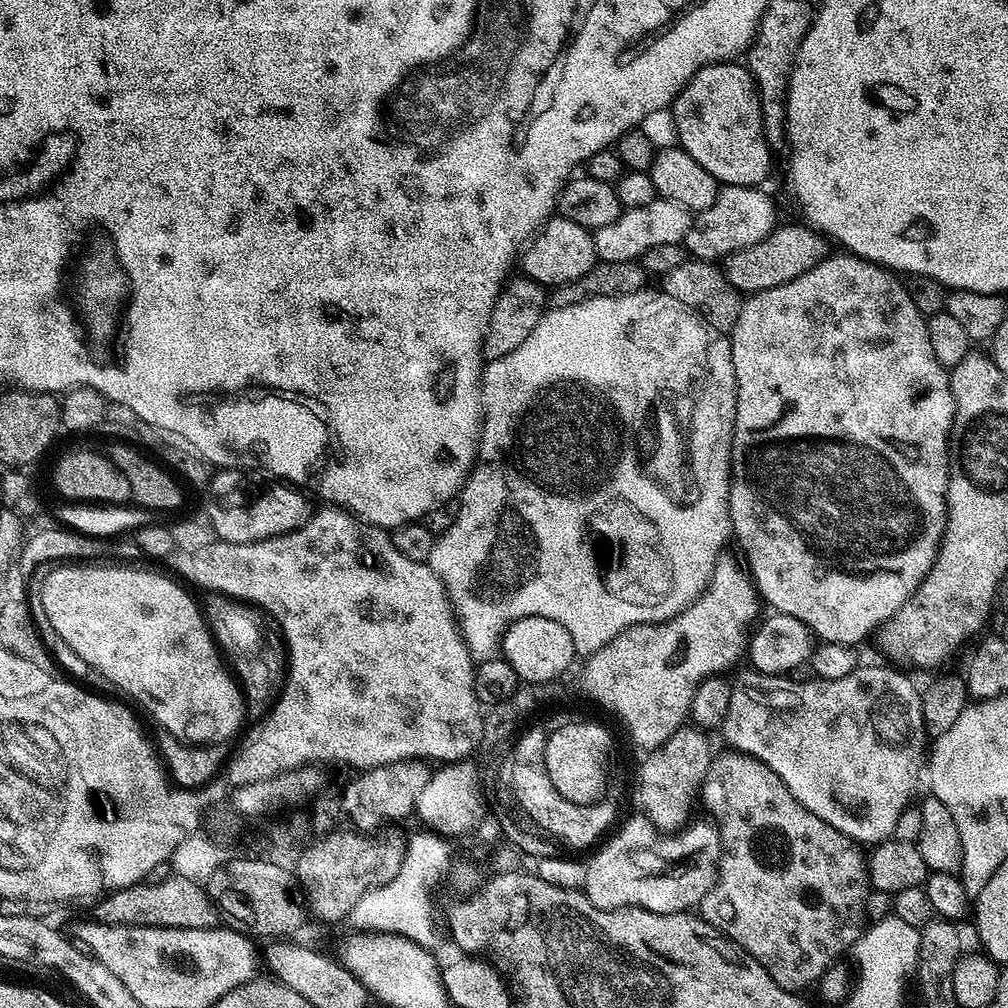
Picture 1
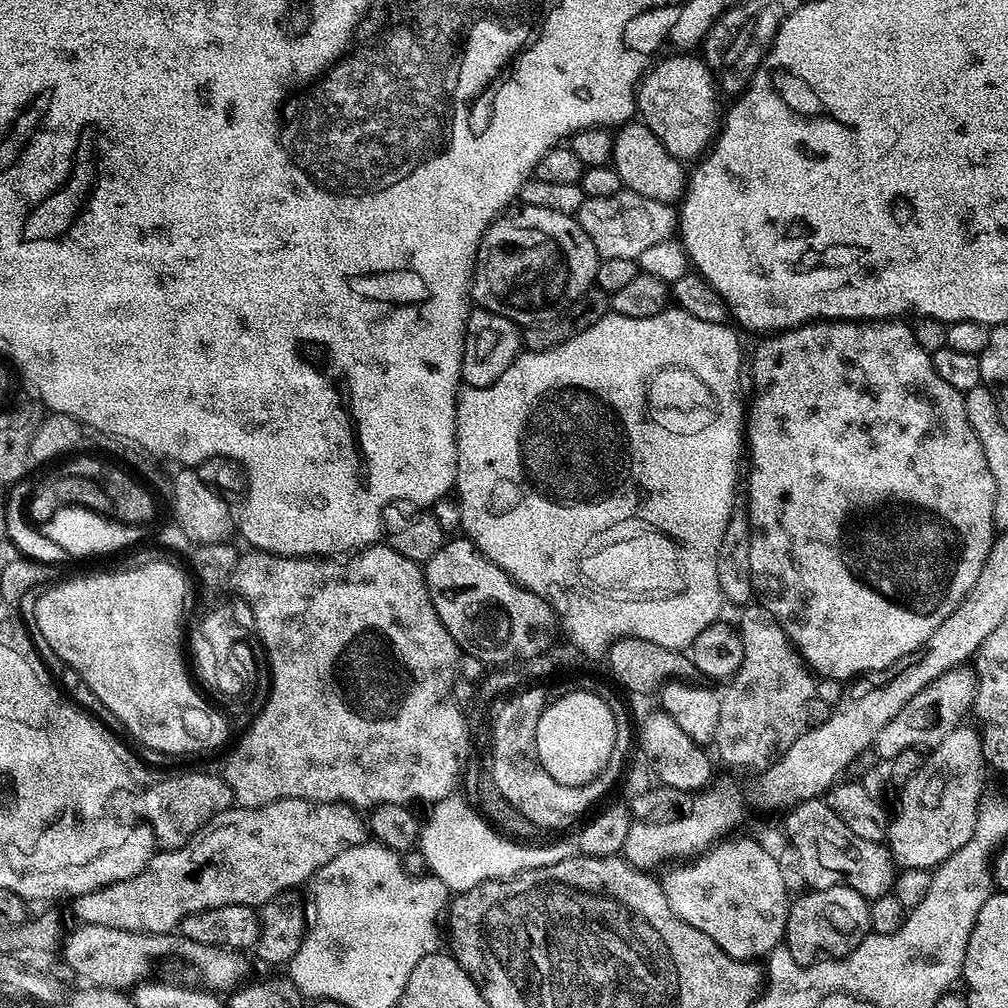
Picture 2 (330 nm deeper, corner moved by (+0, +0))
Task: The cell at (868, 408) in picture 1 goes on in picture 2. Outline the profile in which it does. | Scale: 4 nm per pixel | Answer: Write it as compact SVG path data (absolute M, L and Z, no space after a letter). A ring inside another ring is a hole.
M825 310L822 312L805 312L795 318L776 318L768 324L756 336L756 357L752 360L752 405L746 408L746 456L752 459L752 469L748 472L748 488L746 488L748 502L749 526L752 532L750 542L750 570L757 593L764 595L763 607L770 612L780 624L782 631L789 637L792 647L803 656L803 660L813 673L820 676L829 676L841 682L851 681L869 672L880 672L892 664L903 661L913 654L919 653L930 634L938 628L961 604L968 591L978 582L978 574L982 574L982 566L992 549L994 539L994 502L996 501L996 474L988 465L988 459L984 453L982 442L978 442L978 434L970 426L966 418L966 406L964 405L964 393L954 390L954 386L947 384L938 370L934 370L932 357L929 352L922 350L922 342L918 334L914 334L912 320L904 314L891 312L861 312L852 310L845 314L840 310Z

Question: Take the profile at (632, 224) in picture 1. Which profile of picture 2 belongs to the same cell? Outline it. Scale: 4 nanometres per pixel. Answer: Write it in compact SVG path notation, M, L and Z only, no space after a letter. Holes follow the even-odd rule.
M629 190L614 194L614 198L594 198L590 206L586 206L582 219L586 230L590 230L590 238L594 238L594 246L601 257L614 254L644 256L650 246L654 246L654 242L677 231L676 216L677 209L667 208L646 198L646 194Z

